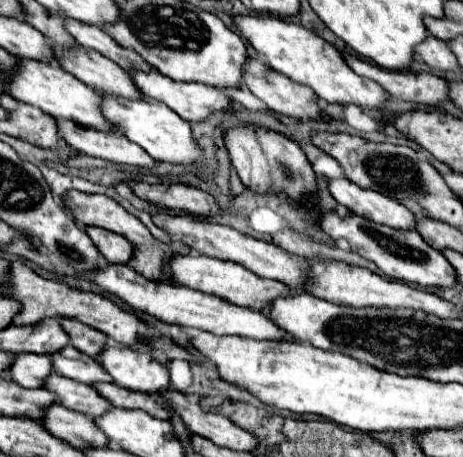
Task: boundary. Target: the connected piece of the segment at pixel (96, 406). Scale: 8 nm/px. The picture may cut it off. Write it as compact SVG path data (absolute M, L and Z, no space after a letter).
M58 374L50 376L46 380L44 388L58 394L62 406L82 412L90 418L102 416L102 412L106 412L106 408L112 408L112 404L108 400L102 400L102 396L98 396L98 392L94 392L94 388L90 388L82 382L70 380L66 376L58 376Z

